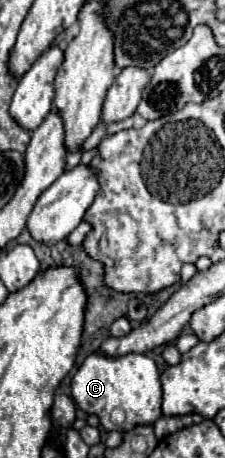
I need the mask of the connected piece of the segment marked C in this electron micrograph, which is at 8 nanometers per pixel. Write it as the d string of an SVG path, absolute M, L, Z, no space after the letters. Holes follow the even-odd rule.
M100 350L86 356L82 366L72 378L72 398L74 402L88 414L96 414L104 430L128 432L140 424L154 424L156 418L162 416L162 384L160 374L152 358L144 354L126 354L126 356L106 356ZM112 408L122 408L126 412L126 420L122 426L112 424L110 412Z

